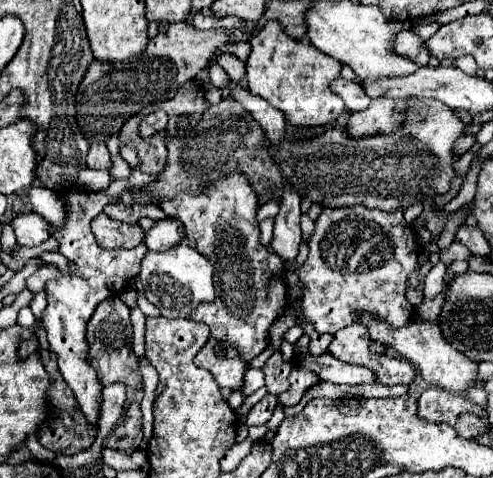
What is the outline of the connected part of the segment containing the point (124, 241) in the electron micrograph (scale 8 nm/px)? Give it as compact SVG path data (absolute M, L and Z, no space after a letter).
M99 214L97 218L93 218L91 230L97 238L97 244L107 250L135 248L143 238L143 228L139 224L121 224L107 218L107 214Z

